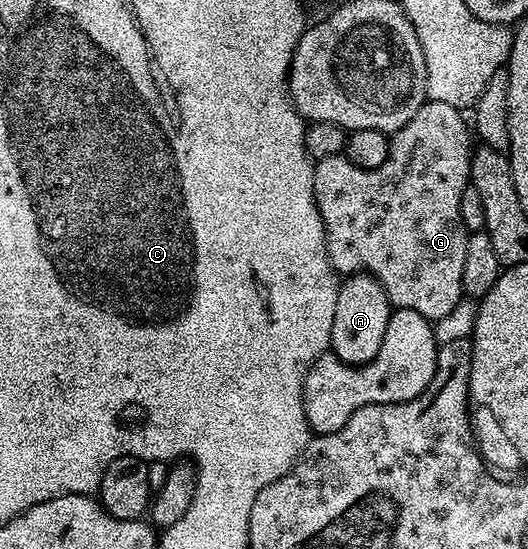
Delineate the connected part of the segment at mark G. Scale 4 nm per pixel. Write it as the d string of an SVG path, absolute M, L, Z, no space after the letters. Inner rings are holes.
M426 100L419 108L419 112L415 112L413 119L402 130L396 131L395 156L390 156L379 168L364 170L355 164L351 164L349 159L341 154L318 158L313 167L313 199L317 202L317 210L321 213L321 219L325 225L325 243L329 249L329 263L333 265L334 271L341 276L361 271L370 272L380 282L381 287L385 290L385 295L396 309L411 308L411 312L419 312L419 316L430 320L447 316L447 312L451 312L463 301L463 291L461 289L463 284L463 260L467 256L469 234L459 216L459 196L463 196L465 187L470 185L471 182L469 176L469 159L471 157L469 132L471 136L471 130L467 122L467 127L465 127L461 114L462 111L451 104Z

